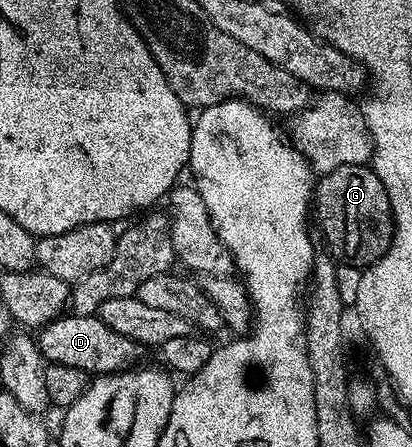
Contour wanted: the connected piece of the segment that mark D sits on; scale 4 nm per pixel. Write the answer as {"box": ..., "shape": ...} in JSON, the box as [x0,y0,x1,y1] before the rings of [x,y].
{"box":[38,313,141,376],"shape":[[[65,313],[59,319],[51,319],[45,327],[39,329],[38,342],[40,354],[48,363],[70,365],[93,376],[114,375],[118,371],[135,368],[141,362],[140,344],[130,341],[130,337],[122,337],[122,333],[114,333],[114,329],[110,329],[96,315]]]}

